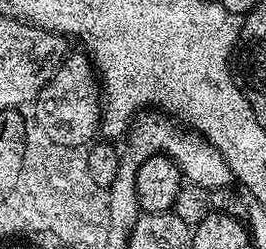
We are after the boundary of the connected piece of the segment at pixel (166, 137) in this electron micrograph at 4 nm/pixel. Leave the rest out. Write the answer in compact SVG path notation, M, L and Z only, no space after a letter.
M144 113L138 121L133 122L126 132L120 151L120 164L118 165L118 177L114 177L112 190L112 216L128 215L128 227L134 229L137 219L142 212L138 205L138 169L142 169L142 161L146 161L155 155L169 155L178 165L181 176L191 186L201 187L208 192L223 187L231 188L234 176L230 165L226 165L226 157L222 157L214 145L204 138L199 131L193 131L187 126L181 125L175 118L164 113Z

